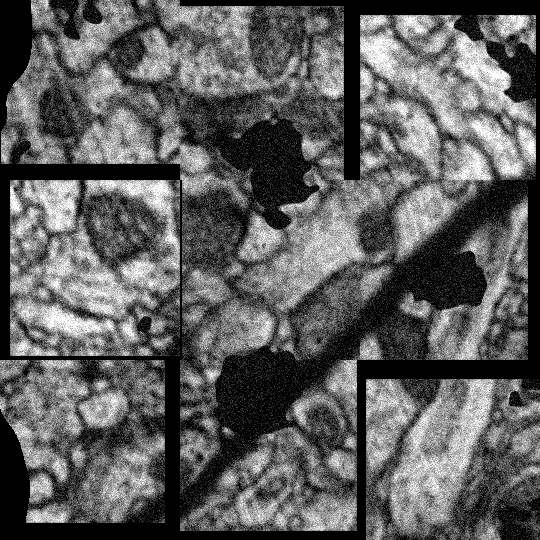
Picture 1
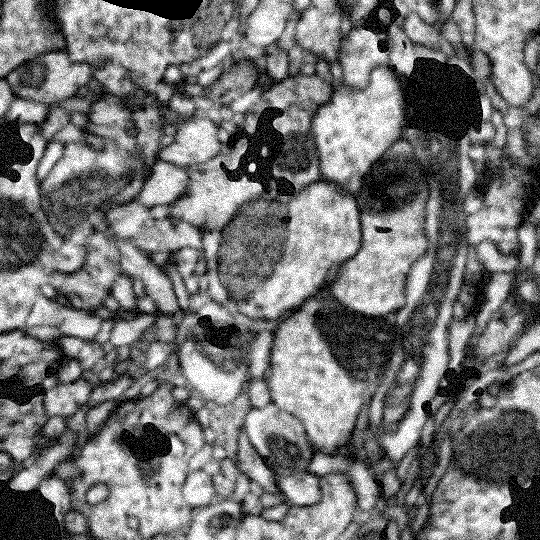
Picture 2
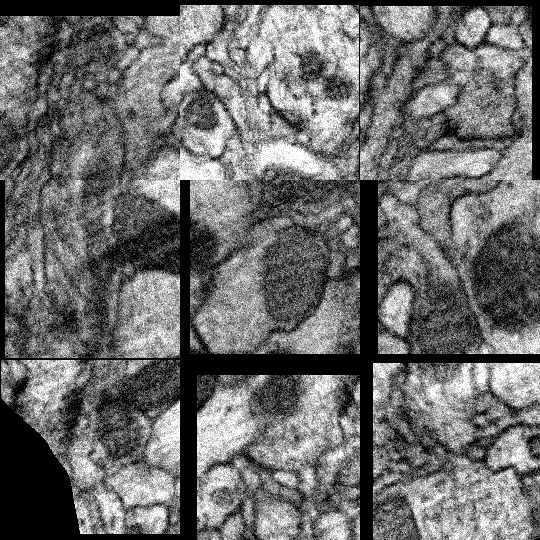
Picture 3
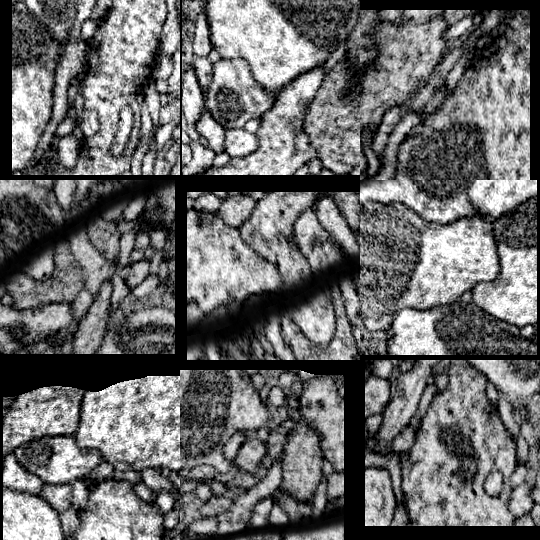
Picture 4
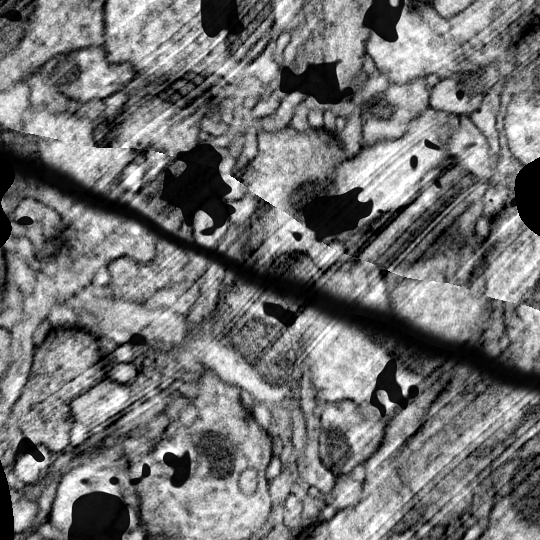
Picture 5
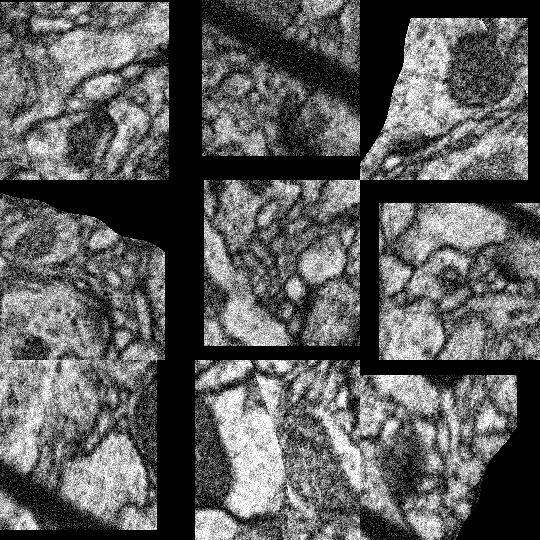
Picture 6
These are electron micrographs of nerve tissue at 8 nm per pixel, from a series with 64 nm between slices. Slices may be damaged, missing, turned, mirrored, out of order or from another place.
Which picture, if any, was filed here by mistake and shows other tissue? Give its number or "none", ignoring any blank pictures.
none

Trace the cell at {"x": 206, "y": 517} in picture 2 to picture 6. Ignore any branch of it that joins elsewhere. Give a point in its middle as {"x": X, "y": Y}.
{"x": 46, "y": 240}

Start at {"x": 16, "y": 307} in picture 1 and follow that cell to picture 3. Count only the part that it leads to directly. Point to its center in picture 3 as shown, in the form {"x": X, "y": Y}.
{"x": 428, "y": 166}

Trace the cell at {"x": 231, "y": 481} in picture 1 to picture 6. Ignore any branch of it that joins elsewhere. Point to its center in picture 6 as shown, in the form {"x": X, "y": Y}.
{"x": 163, "y": 123}

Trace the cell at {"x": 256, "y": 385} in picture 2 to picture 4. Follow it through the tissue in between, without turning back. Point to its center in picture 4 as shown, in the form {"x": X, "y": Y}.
{"x": 204, "y": 68}

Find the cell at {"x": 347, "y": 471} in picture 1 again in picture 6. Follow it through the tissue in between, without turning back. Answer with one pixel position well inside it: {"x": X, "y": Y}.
{"x": 102, "y": 86}

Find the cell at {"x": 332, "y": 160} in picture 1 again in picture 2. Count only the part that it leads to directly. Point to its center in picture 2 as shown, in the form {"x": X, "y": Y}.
{"x": 299, "y": 59}

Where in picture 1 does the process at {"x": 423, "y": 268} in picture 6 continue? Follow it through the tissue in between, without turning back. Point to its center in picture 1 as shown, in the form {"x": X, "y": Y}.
{"x": 467, "y": 170}

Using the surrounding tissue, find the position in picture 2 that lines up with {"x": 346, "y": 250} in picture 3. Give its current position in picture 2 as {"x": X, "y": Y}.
{"x": 199, "y": 247}

